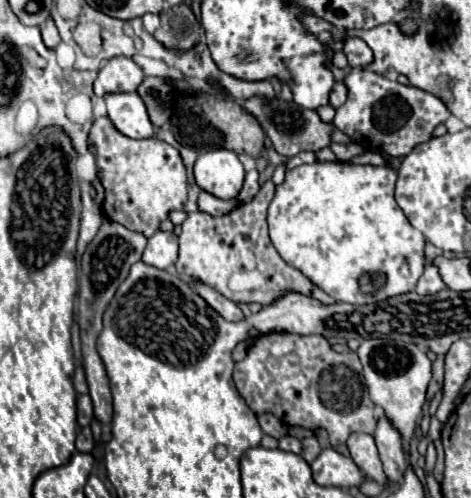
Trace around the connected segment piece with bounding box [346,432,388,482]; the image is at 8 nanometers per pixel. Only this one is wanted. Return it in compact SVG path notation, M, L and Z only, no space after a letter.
M354 432L348 436L348 450L352 460L356 460L356 464L360 464L360 468L364 470L364 474L370 480L378 480L378 482L388 482L388 478L384 476L380 458L378 458L378 450L374 444L372 434L364 434L364 432Z

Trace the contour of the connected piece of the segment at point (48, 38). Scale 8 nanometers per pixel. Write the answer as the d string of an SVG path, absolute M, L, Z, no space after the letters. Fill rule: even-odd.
M48 20L44 26L42 26L42 40L48 48L56 48L60 44L60 36L58 36L58 30L54 26L52 20Z

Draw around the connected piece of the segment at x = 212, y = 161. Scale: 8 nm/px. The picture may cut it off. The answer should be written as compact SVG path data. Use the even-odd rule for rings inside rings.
M224 148L210 150L198 156L194 164L194 178L204 192L222 200L232 200L244 184L244 166L236 152Z

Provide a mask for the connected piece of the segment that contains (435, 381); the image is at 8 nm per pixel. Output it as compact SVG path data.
M438 356L434 362L434 376L430 380L428 394L436 394L438 390L442 390L442 386L444 386L444 358Z

